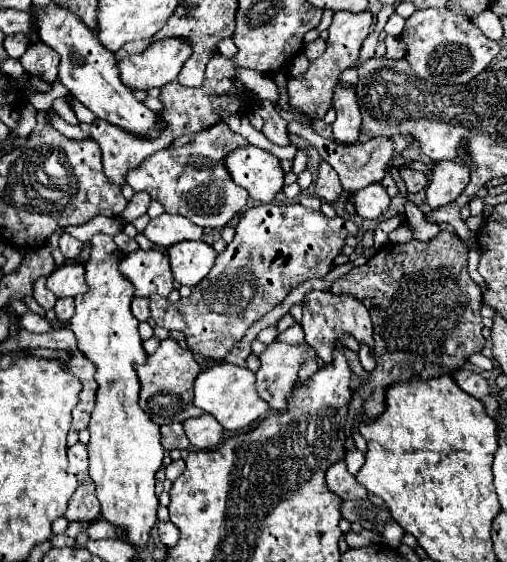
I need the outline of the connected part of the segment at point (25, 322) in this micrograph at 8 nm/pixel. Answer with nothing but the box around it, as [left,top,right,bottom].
[20,312,50,334]

